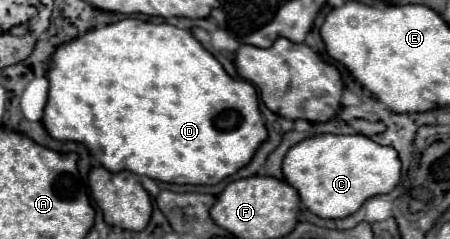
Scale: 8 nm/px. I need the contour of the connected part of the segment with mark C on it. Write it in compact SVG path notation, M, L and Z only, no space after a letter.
M313 135L293 145L283 159L283 177L297 189L301 203L323 219L353 215L369 197L391 193L401 179L401 161L393 147L373 143L365 135Z

